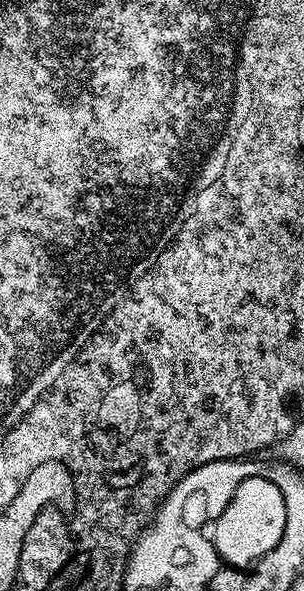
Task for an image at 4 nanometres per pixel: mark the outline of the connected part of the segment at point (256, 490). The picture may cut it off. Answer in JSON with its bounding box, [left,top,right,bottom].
[210,475,288,569]

